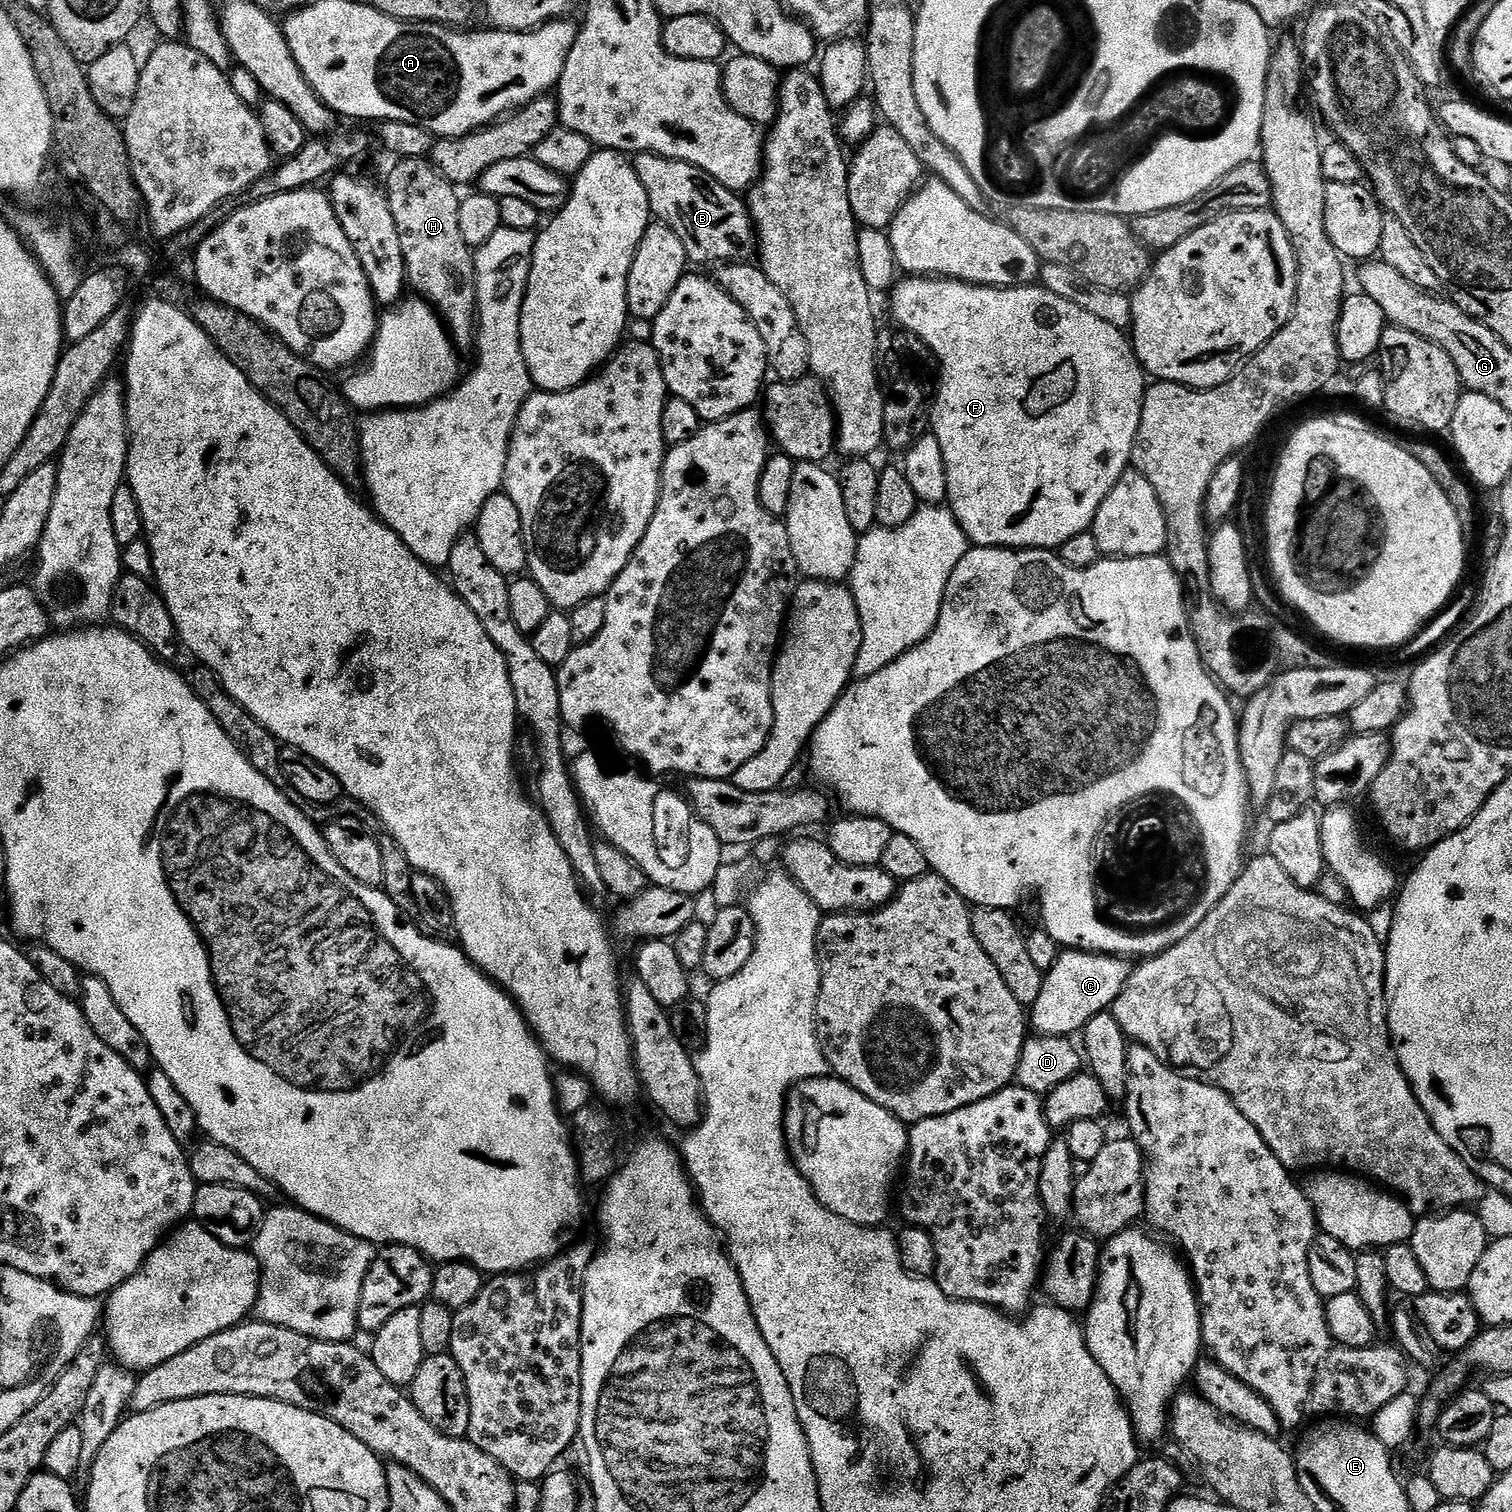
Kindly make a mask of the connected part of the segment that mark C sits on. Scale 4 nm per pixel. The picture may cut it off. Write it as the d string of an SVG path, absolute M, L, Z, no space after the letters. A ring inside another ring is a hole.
M1064 950L1044 972L1038 1002L1030 1006L1030 1028L1037 1036L1067 1036L1083 1033L1090 1018L1107 1013L1122 994L1133 965L1122 956L1104 956L1101 952Z

